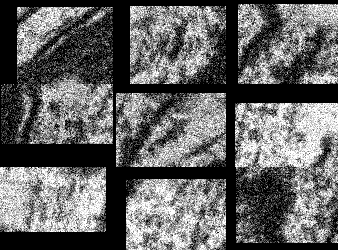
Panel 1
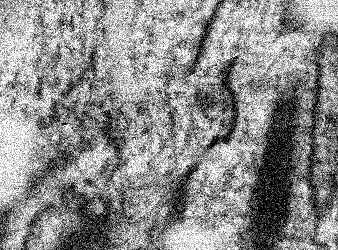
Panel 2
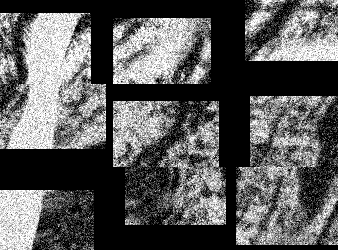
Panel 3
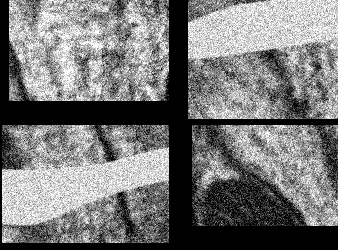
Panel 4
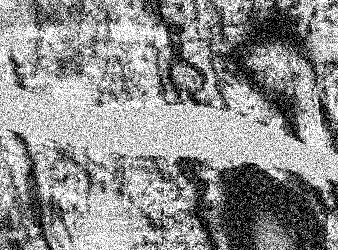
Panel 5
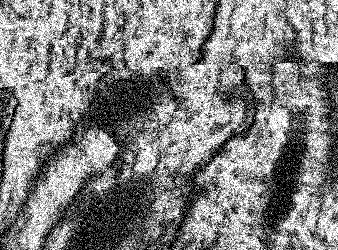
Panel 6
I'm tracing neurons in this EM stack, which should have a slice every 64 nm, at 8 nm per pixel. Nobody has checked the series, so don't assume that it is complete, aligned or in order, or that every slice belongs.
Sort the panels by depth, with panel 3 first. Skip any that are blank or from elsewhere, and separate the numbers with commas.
3, 4, 1, 5, 6, 2

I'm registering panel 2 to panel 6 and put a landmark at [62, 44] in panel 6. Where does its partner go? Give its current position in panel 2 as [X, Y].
[54, 66]

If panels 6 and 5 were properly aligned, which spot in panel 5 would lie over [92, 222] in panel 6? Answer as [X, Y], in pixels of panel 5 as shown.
[303, 233]

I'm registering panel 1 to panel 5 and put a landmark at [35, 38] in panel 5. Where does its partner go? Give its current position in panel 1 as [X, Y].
[96, 172]

